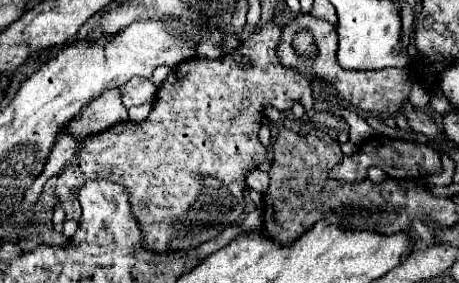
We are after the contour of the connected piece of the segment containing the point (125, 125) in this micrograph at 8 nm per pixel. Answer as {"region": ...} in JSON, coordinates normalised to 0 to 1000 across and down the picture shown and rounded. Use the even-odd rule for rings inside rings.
{"region":[[[584,78],[566,92],[566,127],[545,127],[512,177],[479,212],[418,205],[392,219],[344,311],[336,382],[327,410],[305,431],[266,431],[227,466],[187,481],[174,502],[174,530],[157,580],[148,580],[122,643],[122,700],[144,742],[144,770],[170,777],[176,731],[157,664],[179,657],[196,629],[227,629],[257,650],[270,650],[288,678],[288,735],[309,784],[314,869],[327,883],[414,883],[462,848],[479,813],[519,784],[532,742],[532,664],[536,615],[575,572],[575,516],[562,495],[562,459],[575,417],[575,382],[597,375],[610,396],[632,389],[641,353],[654,353],[675,396],[684,346],[680,304],[645,254],[606,212],[601,170],[614,134],[614,85]],[[527,205],[540,205],[545,226],[532,233]]]}

